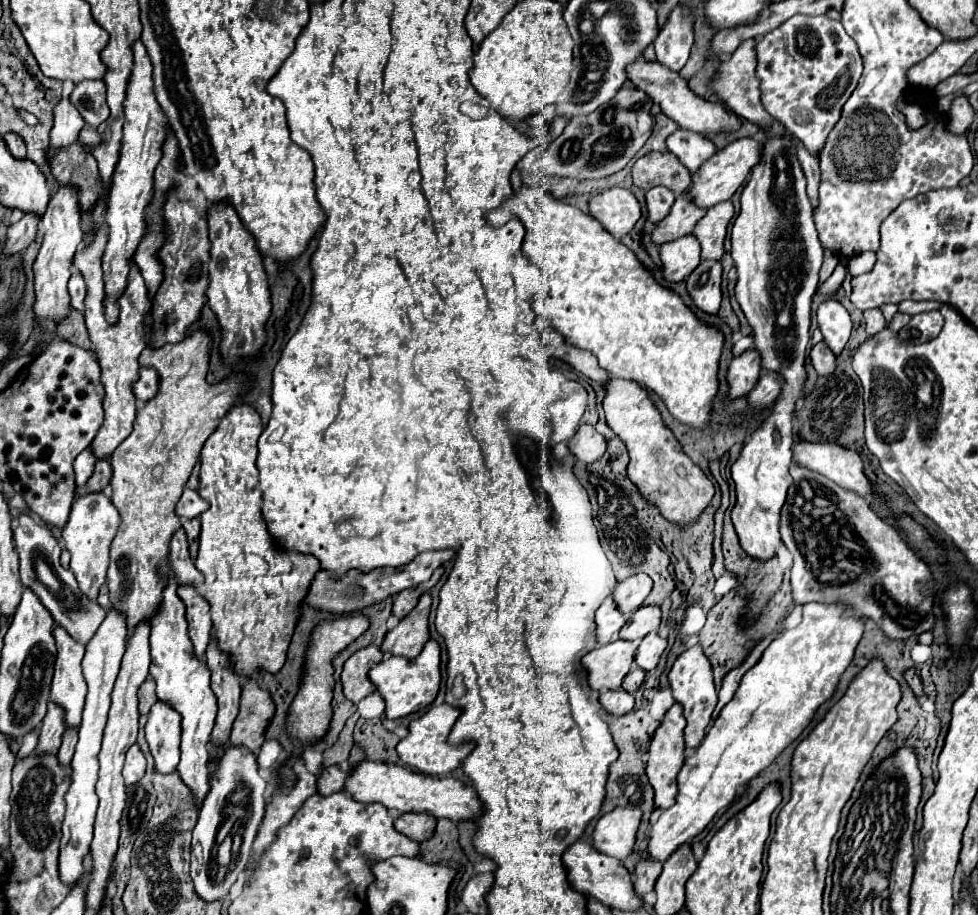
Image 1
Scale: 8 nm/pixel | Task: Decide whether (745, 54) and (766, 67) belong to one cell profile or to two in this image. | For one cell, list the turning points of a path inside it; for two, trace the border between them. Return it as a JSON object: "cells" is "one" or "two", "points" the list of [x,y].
{"cells":"two","points":[[758,39],[758,44],[756,45],[756,73],[761,93],[761,104],[765,107],[766,113],[769,113],[786,128],[787,134]]}

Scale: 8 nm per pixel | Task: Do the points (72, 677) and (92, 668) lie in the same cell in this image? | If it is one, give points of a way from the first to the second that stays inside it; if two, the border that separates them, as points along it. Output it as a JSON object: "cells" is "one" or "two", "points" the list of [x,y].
{"cells":"two","points":[[78,729],[82,722],[82,713],[85,707],[86,695],[88,694],[88,686],[82,671],[82,661],[86,652],[86,645]]}

